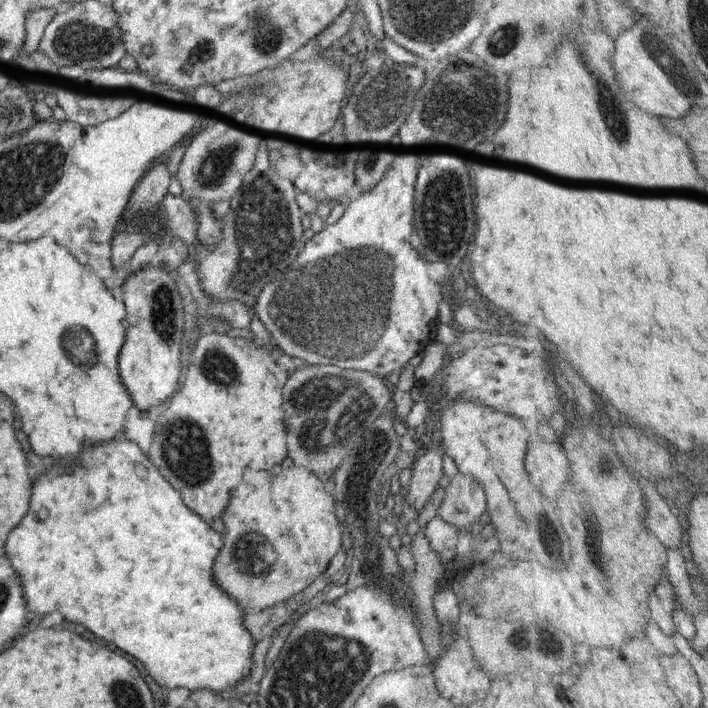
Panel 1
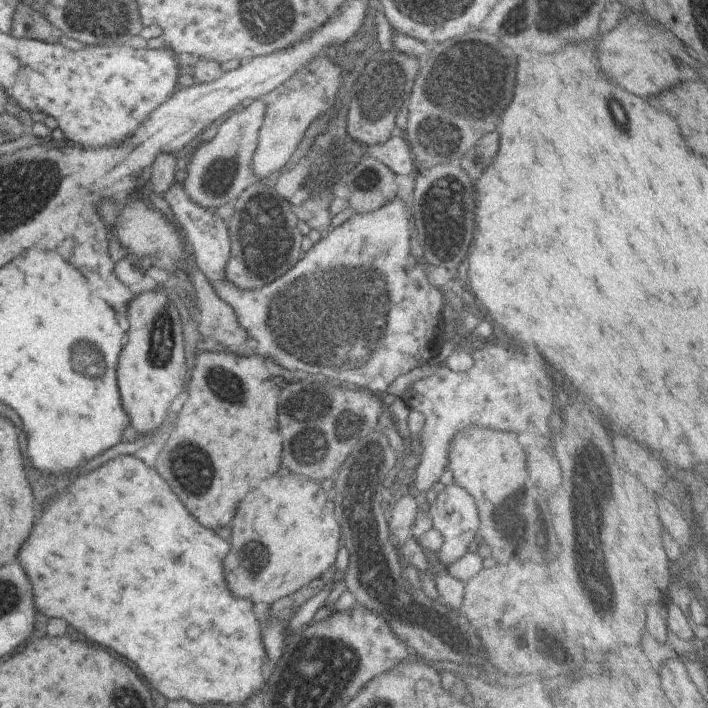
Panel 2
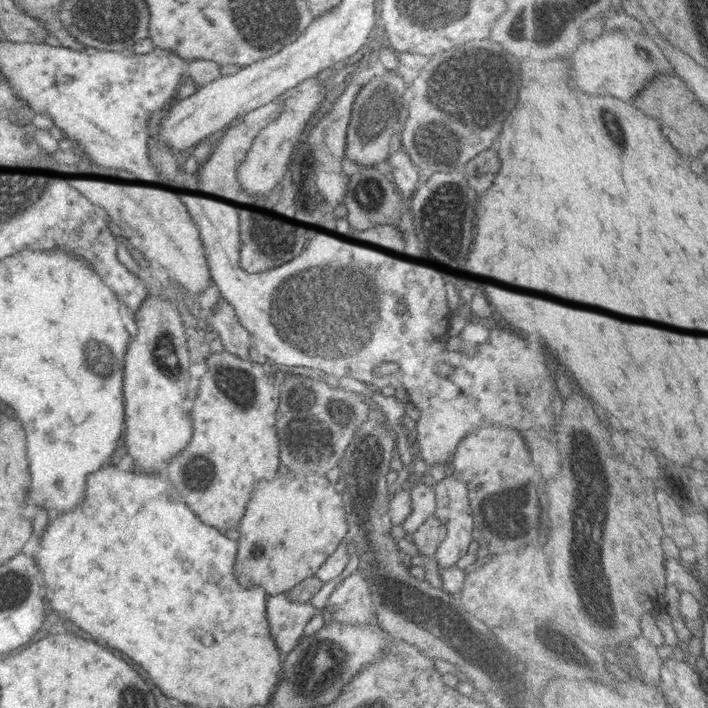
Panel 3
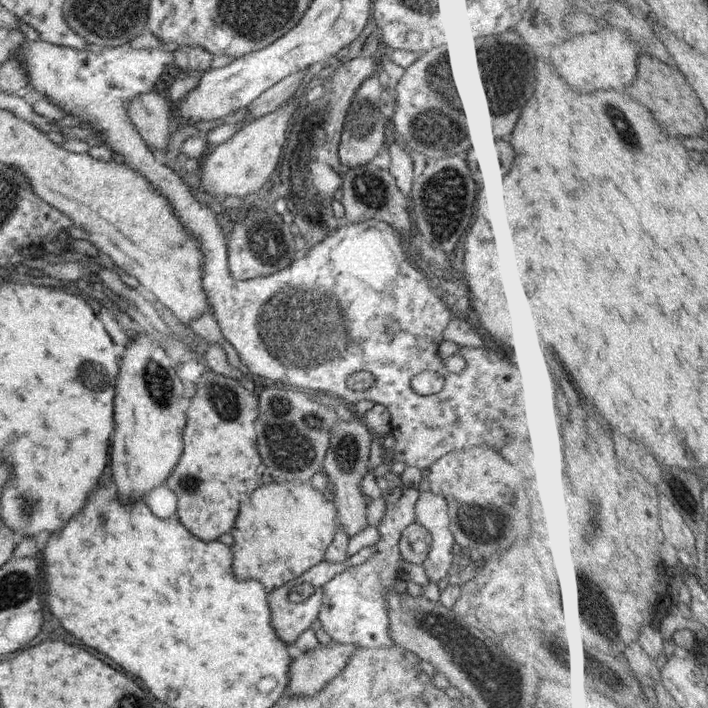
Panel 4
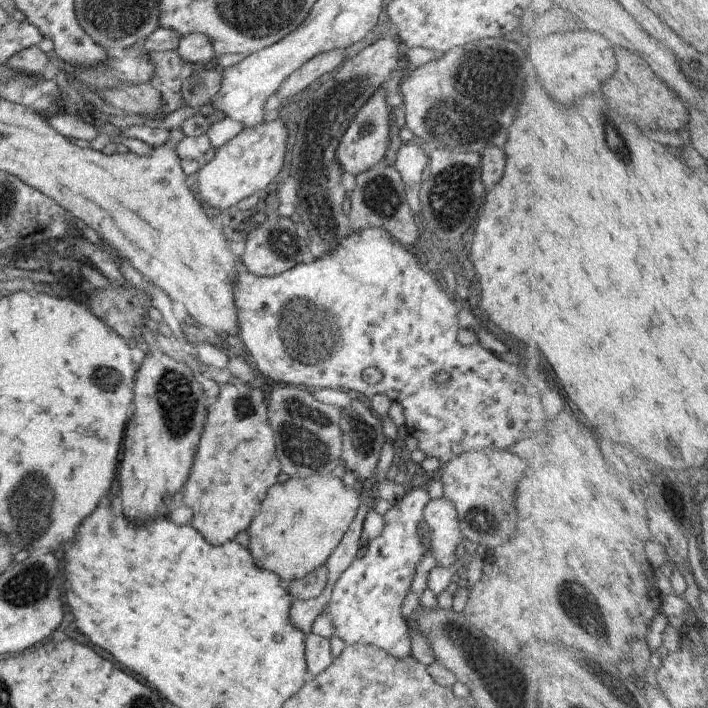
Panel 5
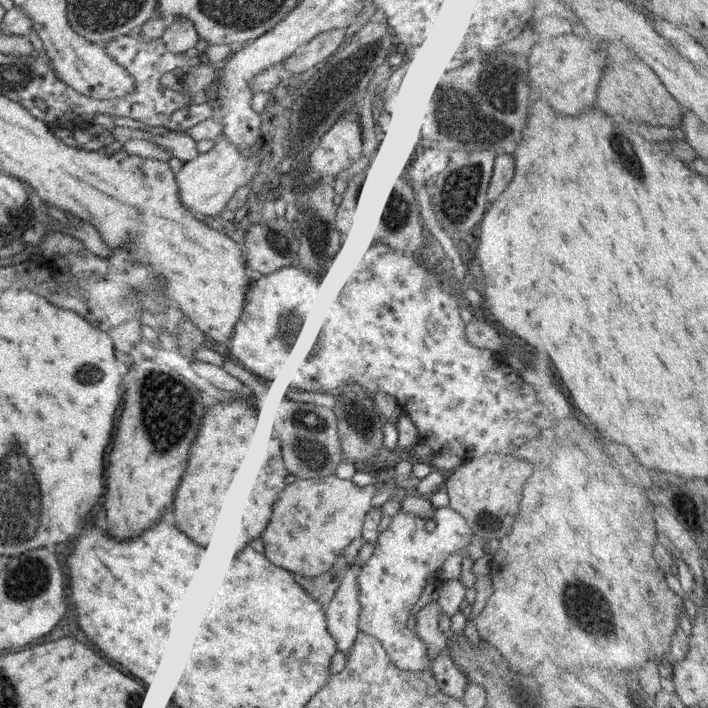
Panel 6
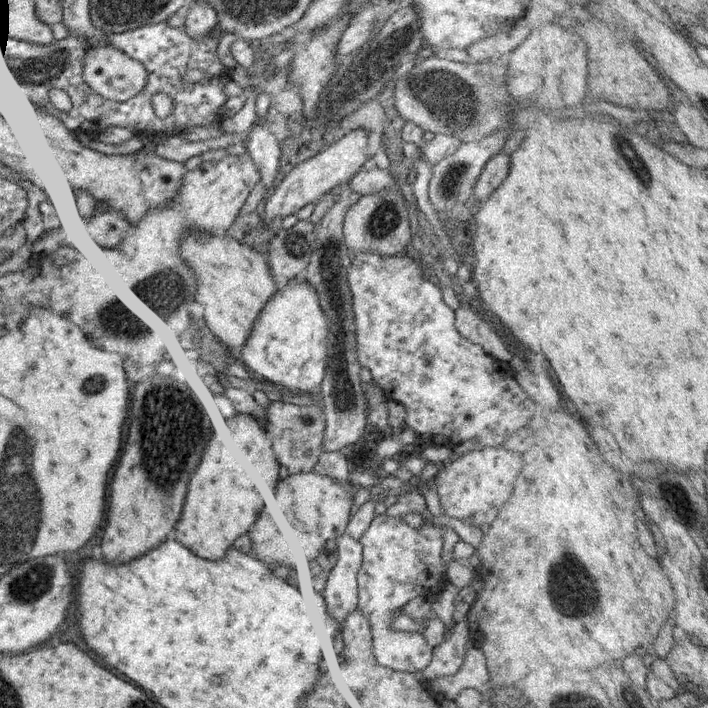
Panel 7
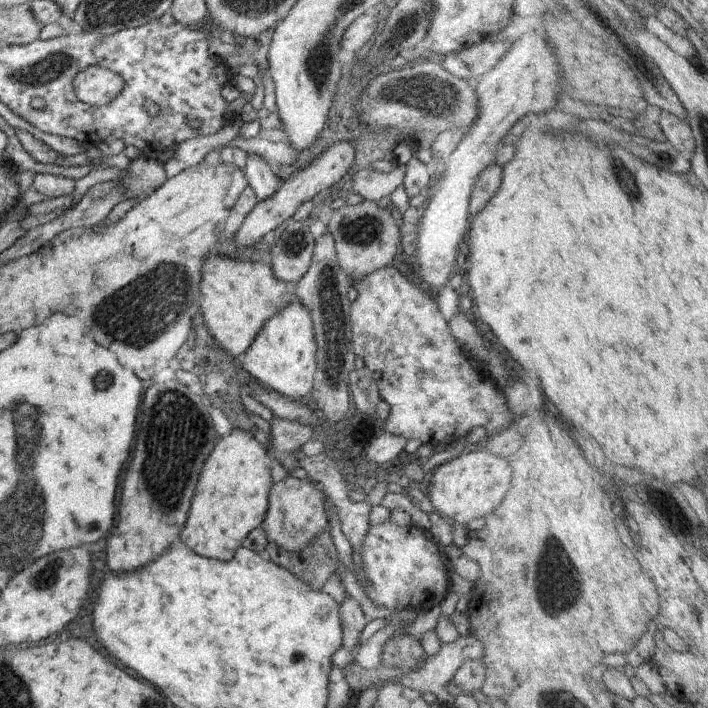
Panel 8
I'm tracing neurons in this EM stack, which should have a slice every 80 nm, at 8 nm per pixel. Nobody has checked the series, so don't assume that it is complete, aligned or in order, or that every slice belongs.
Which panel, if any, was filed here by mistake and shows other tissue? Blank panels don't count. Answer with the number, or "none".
none

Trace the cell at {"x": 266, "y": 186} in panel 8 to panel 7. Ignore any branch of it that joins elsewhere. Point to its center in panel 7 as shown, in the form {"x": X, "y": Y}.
{"x": 262, "y": 145}

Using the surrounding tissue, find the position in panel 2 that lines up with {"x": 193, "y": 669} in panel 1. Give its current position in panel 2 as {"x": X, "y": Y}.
{"x": 192, "y": 673}

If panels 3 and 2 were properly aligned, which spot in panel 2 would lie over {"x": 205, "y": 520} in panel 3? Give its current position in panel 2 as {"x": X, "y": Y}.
{"x": 204, "y": 524}

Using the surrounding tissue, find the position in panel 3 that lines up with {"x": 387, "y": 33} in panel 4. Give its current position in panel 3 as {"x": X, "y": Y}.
{"x": 397, "y": 39}

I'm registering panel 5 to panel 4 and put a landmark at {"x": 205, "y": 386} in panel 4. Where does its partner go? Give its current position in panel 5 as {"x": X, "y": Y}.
{"x": 220, "y": 384}

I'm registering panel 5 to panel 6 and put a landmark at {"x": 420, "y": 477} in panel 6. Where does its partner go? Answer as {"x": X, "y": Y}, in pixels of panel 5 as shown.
{"x": 410, "y": 473}

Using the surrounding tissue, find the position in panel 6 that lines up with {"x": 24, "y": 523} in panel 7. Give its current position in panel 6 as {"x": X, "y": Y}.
{"x": 23, "y": 513}

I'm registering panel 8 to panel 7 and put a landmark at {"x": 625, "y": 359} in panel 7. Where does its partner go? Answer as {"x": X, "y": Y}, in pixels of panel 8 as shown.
{"x": 616, "y": 364}

